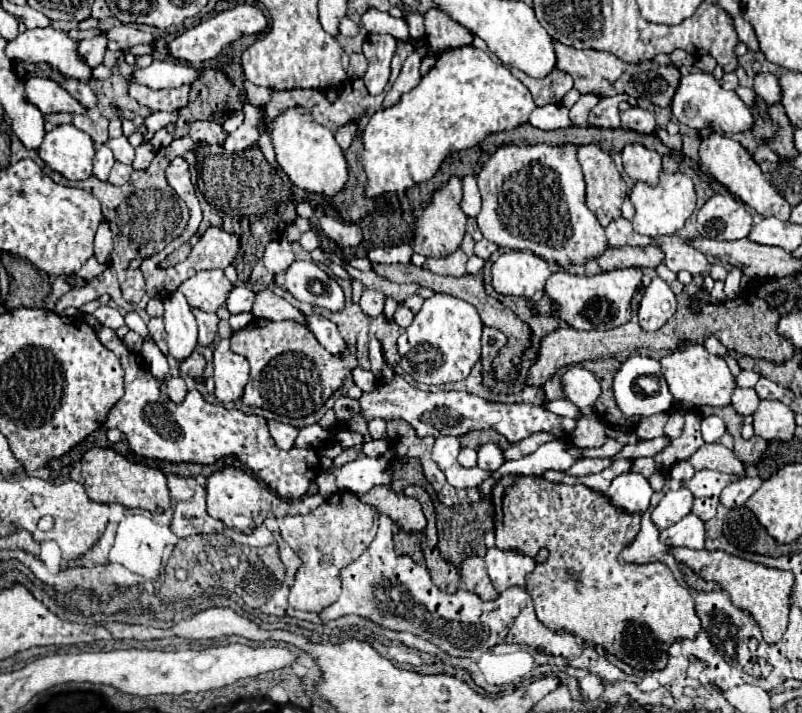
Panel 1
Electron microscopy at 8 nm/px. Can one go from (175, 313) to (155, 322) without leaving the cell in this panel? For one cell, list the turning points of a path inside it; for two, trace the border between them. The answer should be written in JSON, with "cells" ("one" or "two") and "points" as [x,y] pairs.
{"cells":"two","points":[[163,318],[165,330],[167,333],[167,346],[169,349],[168,354]]}

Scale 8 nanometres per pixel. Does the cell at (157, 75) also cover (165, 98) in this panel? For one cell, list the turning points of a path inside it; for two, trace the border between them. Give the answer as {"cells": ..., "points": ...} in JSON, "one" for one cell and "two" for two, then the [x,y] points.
{"cells":"two","points":[[129,79],[141,83],[143,86],[150,87],[150,89],[155,90],[172,87],[181,87],[185,86],[185,84],[192,85]]}

